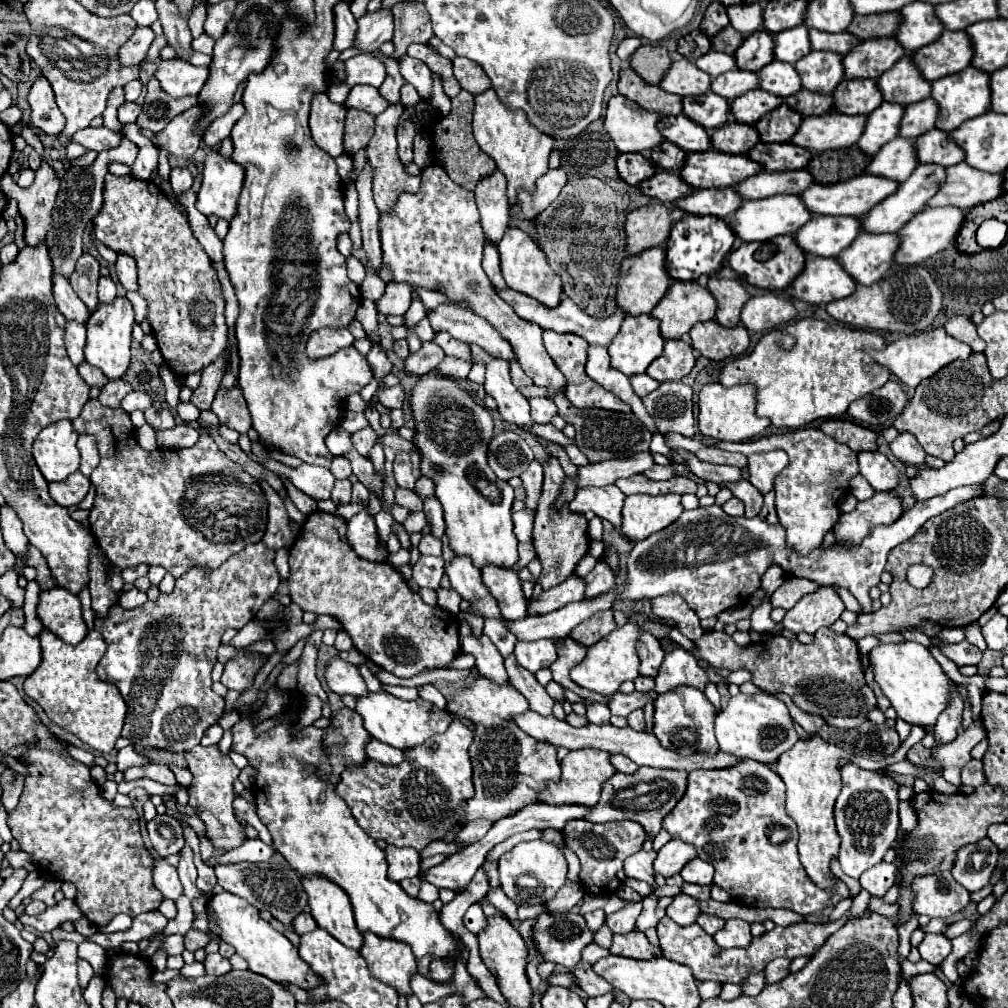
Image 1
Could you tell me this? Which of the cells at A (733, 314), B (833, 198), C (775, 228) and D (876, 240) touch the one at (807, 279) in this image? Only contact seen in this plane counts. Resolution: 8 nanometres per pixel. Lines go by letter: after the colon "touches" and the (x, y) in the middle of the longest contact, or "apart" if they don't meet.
A: apart
B: apart
C: apart
D: touches (847, 271)

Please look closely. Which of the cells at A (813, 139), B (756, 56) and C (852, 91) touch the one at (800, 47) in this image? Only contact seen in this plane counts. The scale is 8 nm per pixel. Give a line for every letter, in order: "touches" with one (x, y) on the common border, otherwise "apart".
A: apart
B: touches (774, 47)
C: apart

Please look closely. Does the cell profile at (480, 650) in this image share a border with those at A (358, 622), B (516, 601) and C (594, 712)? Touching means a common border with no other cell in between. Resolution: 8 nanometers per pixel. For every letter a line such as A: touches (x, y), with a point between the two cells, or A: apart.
A: touches (459, 644)
B: apart
C: apart

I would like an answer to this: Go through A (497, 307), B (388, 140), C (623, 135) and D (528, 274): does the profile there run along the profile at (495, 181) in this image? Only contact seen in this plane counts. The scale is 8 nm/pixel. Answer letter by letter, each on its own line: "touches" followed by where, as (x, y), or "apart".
A: touches (479, 216)
B: apart
C: apart
D: touches (503, 234)

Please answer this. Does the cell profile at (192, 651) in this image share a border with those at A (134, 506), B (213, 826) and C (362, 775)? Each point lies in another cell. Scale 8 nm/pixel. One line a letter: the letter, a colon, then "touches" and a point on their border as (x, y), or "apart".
A: touches (221, 564)
B: touches (192, 749)
C: apart

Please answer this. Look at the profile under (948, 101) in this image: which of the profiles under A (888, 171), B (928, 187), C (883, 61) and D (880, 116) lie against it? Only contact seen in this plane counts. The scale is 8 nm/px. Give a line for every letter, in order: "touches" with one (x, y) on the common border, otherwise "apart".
A: apart
B: apart
C: apart
D: apart

